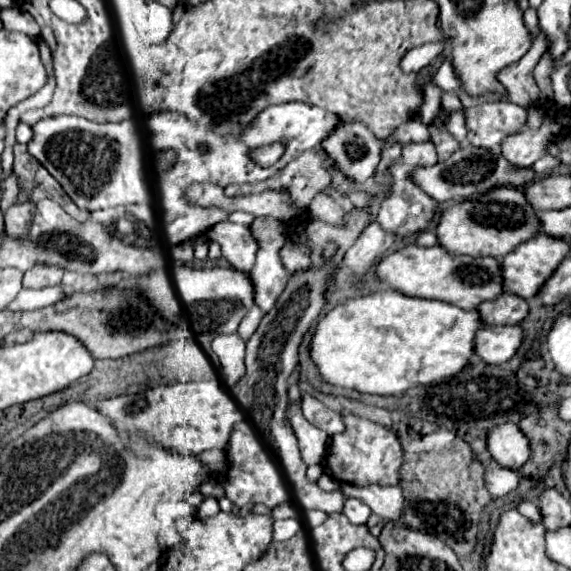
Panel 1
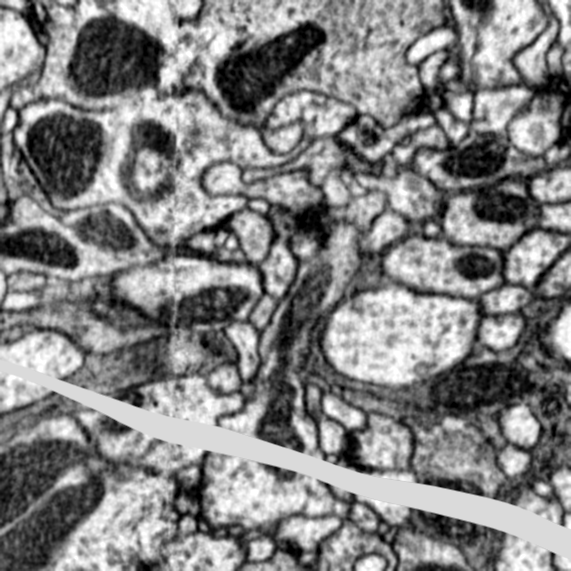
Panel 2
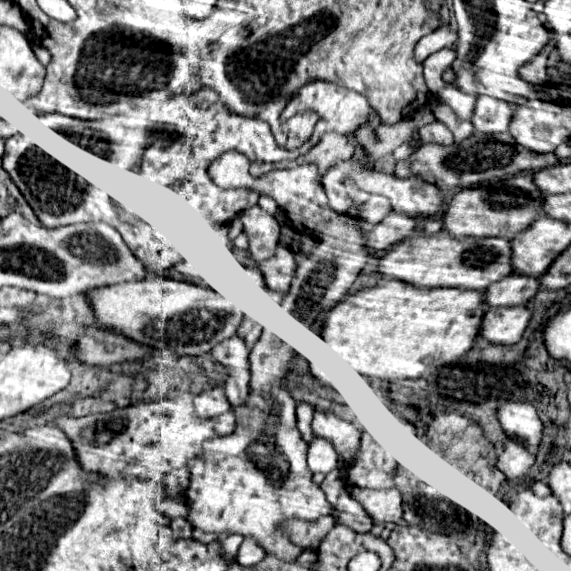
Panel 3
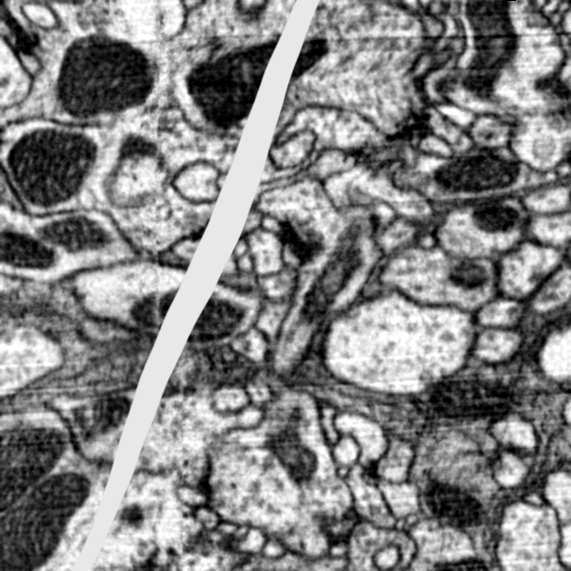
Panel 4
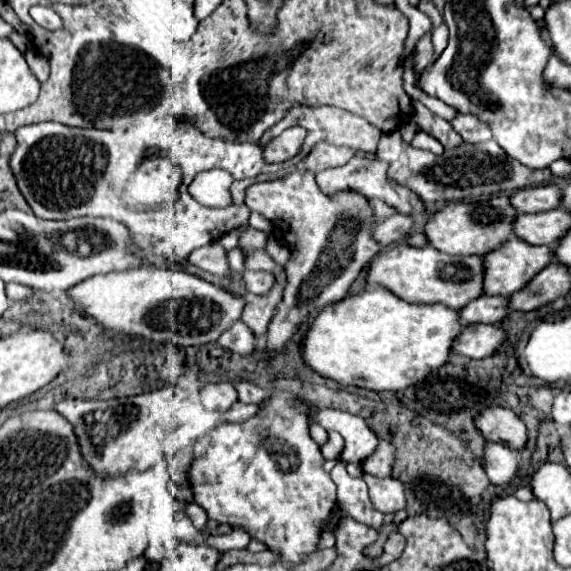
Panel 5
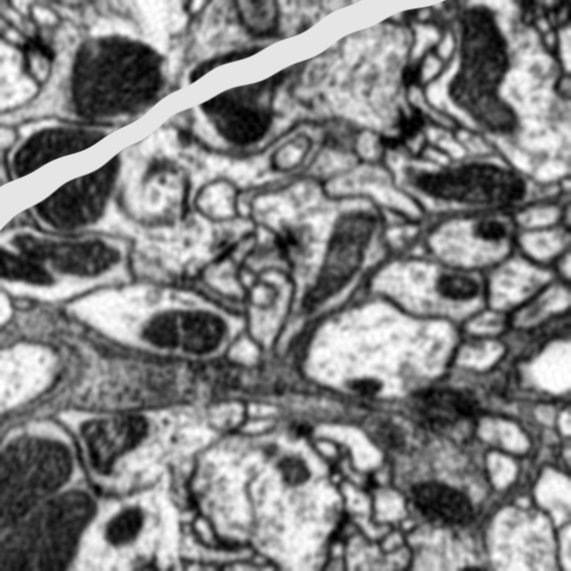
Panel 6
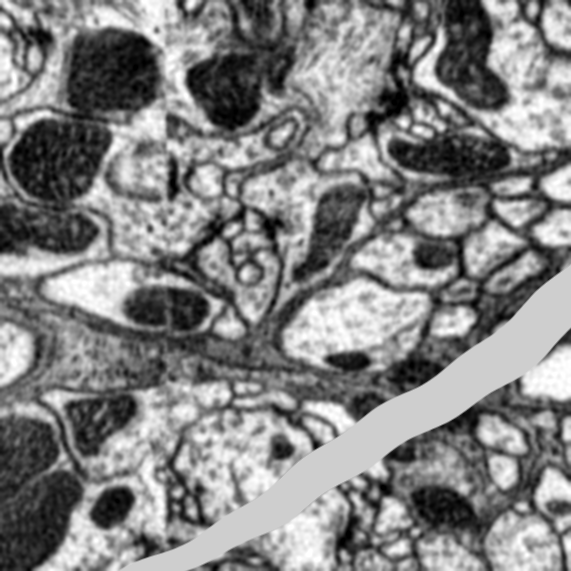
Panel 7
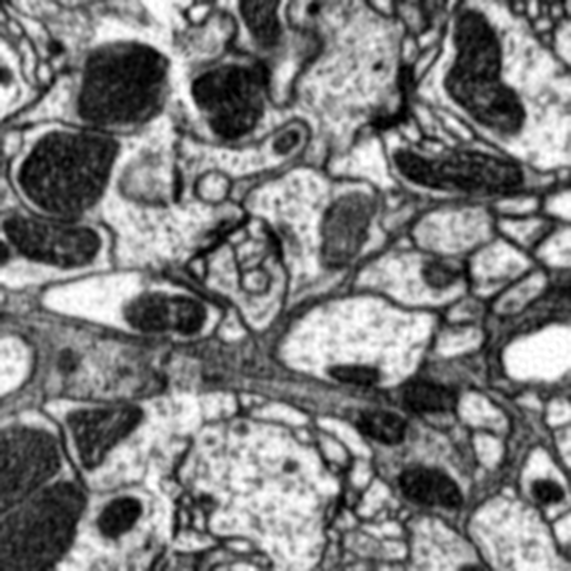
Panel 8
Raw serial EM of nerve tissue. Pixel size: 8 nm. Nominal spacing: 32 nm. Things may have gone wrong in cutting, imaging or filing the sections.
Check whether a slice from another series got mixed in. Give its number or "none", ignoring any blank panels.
none

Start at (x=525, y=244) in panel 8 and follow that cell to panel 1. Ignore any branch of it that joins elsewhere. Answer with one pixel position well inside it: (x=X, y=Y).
(x=569, y=223)

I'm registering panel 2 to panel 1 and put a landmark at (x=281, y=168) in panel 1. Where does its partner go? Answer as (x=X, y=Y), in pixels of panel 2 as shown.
(x=295, y=154)

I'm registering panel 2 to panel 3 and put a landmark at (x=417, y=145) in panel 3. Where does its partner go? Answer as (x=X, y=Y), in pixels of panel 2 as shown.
(x=412, y=145)

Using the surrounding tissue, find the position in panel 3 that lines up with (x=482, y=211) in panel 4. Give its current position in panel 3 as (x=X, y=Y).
(x=488, y=192)

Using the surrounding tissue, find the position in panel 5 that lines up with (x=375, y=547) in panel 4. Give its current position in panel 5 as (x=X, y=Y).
(x=361, y=541)

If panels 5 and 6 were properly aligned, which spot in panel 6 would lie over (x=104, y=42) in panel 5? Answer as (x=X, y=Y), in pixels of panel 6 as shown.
(x=103, y=40)

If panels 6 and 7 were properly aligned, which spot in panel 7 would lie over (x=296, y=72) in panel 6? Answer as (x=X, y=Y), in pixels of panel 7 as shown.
(x=286, y=55)

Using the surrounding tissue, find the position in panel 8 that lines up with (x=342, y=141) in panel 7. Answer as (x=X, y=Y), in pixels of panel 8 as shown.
(x=348, y=151)

